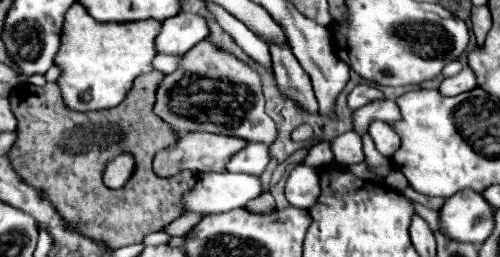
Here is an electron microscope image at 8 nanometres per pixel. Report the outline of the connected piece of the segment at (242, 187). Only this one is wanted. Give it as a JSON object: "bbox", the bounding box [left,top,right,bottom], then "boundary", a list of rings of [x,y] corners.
{"bbox":[185,172,265,214],"boundary":[[[233,172],[199,174],[197,186],[185,194],[187,212],[219,214],[245,204],[265,192],[259,176]]]}

